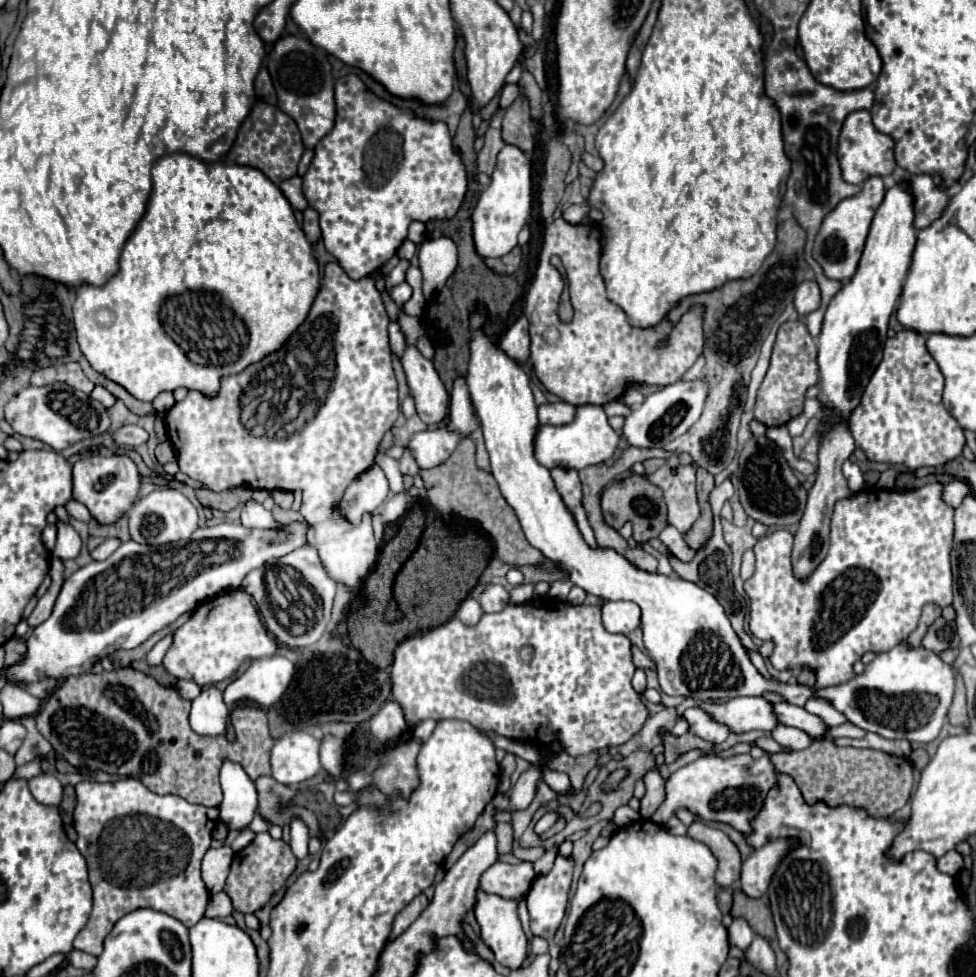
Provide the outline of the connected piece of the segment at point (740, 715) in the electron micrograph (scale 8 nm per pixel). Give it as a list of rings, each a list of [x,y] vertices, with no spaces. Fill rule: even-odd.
[[[735,697],[723,705],[701,703],[699,707],[731,733],[747,733],[753,729],[773,731],[779,725],[771,703],[763,697]]]

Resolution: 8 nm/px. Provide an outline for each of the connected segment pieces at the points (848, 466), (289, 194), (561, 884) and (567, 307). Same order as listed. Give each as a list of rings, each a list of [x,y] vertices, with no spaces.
[[[847,459],[843,463],[843,475],[845,475],[845,479],[849,483],[849,489],[853,493],[859,493],[865,487],[865,479],[863,479],[863,473],[861,473],[861,469],[859,469],[857,463],[853,463],[853,461]]]
[[[291,177],[291,179],[283,181],[279,187],[285,193],[285,197],[289,199],[289,203],[293,205],[293,209],[299,209],[299,211],[307,209],[307,201],[301,191],[301,177]]]
[[[557,855],[551,873],[539,875],[531,885],[527,907],[533,935],[553,939],[553,935],[557,933],[569,901],[571,875],[573,875],[573,859]]]
[[[563,293],[563,297],[561,297],[561,301],[559,301],[557,315],[559,315],[559,319],[561,319],[563,323],[569,323],[571,317],[573,317],[573,307],[571,307],[571,303],[567,301],[567,295],[565,295],[565,293]]]

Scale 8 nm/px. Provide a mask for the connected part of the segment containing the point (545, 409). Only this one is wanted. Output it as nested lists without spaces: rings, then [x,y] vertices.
[[[565,401],[545,403],[545,405],[537,407],[537,417],[539,417],[541,425],[565,425],[565,423],[573,421],[575,407]]]

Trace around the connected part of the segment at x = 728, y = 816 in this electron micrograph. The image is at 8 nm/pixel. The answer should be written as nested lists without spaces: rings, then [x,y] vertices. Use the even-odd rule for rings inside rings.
[[[769,753],[753,759],[747,755],[733,755],[733,757],[699,757],[697,761],[681,767],[675,771],[667,781],[667,797],[661,805],[661,825],[669,821],[669,817],[677,809],[689,809],[697,817],[705,821],[721,821],[735,827],[741,833],[751,833],[751,819],[761,811],[763,799],[767,791],[775,787],[775,767],[771,763]]]

